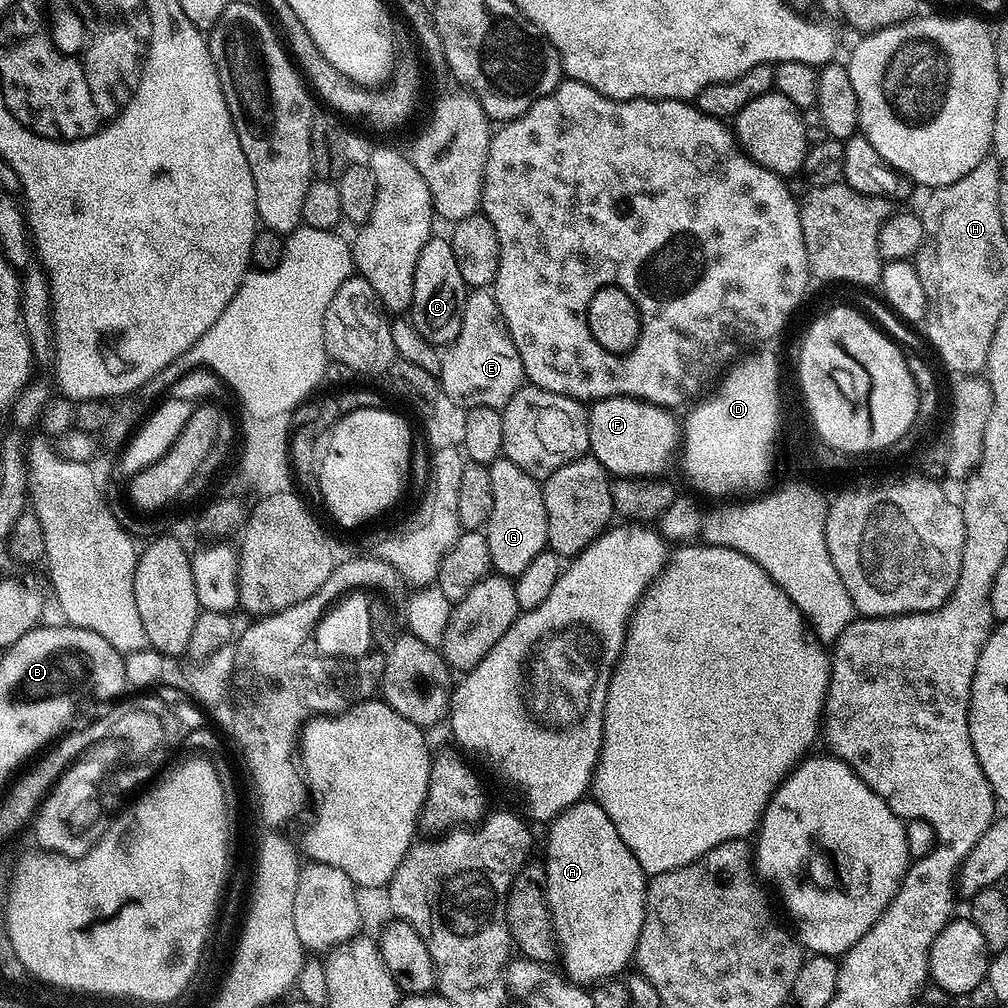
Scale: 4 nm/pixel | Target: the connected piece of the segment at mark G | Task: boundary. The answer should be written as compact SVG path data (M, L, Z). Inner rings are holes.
M499 458L487 465L494 490L494 506L486 525L492 567L499 575L518 578L538 554L548 548L546 502L541 481L535 480L514 462Z

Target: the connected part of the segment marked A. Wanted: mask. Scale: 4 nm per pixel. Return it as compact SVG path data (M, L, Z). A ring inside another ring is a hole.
M591 798L579 800L576 804L571 804L569 808L565 808L555 820L551 821L548 832L548 860L544 864L546 870L546 886L544 893L548 896L548 910L552 916L552 930L554 933L554 941L558 949L558 960L564 963L563 971L566 973L567 979L571 983L581 986L596 986L601 982L611 981L627 964L633 963L636 947L638 946L638 938L642 930L642 922L644 921L644 894L646 891L646 877L642 866L638 866L638 858L634 858L634 854L630 854L630 850L626 846L626 842L622 842L622 838L618 838L618 830L614 830L614 822L610 822L610 818L606 818L606 810L602 810L602 806L598 806L596 801Z

